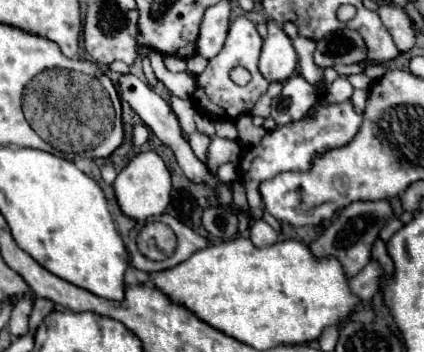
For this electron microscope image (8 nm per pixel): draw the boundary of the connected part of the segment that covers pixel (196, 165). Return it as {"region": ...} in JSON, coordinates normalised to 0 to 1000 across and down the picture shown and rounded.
{"region":[[[292,207],[292,213],[283,213],[283,219],[278,219],[278,247],[283,247],[283,276],[288,276],[288,281],[311,304],[311,315],[344,349],[344,361],[354,361],[354,366],[363,372],[363,384],[368,384],[387,412],[406,418],[406,429],[410,429],[410,440],[415,440],[415,457],[420,457],[420,469],[429,474],[434,497],[439,497],[448,514],[491,520],[500,537],[509,537],[514,554],[519,554],[519,577],[524,577],[524,582],[547,577],[542,526],[528,526],[528,520],[519,520],[514,509],[509,509],[509,514],[491,514],[491,503],[481,503],[481,463],[458,440],[458,429],[448,423],[443,401],[434,395],[429,366],[425,366],[425,355],[420,355],[420,332],[410,327],[410,315],[401,310],[401,298],[396,298],[377,270],[368,270],[335,224],[321,219],[316,207]]]}

